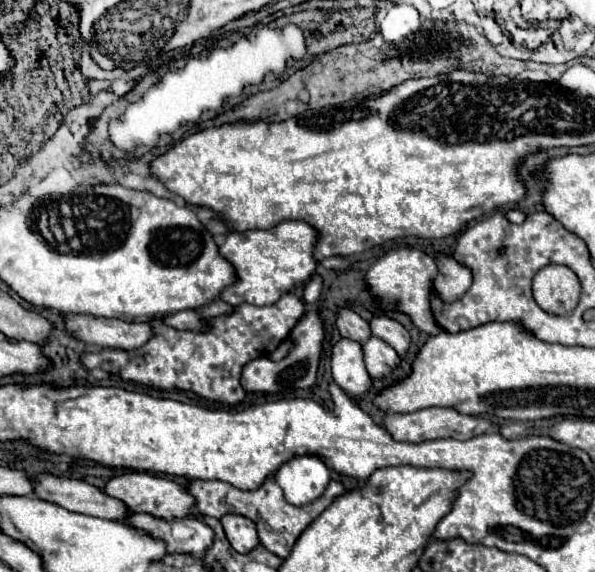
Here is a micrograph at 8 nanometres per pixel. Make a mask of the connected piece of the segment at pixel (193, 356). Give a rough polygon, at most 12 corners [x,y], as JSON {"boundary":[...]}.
{"boundary":[[285,292],[241,304],[209,332],[151,320],[135,350],[81,356],[159,390],[245,398],[243,366],[271,354],[305,314]]}

